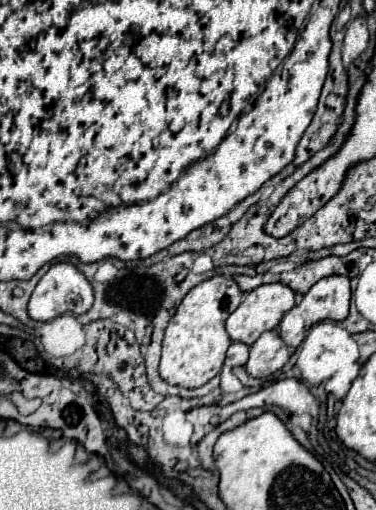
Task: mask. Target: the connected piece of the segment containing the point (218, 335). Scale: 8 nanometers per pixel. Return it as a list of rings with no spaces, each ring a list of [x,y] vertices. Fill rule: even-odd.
[[[221,274],[203,280],[185,294],[175,316],[165,328],[159,366],[159,374],[165,382],[185,388],[199,388],[219,374],[225,360],[225,352],[231,346],[231,338],[225,330],[225,320],[241,304],[241,298],[243,292],[239,290],[237,282]]]

